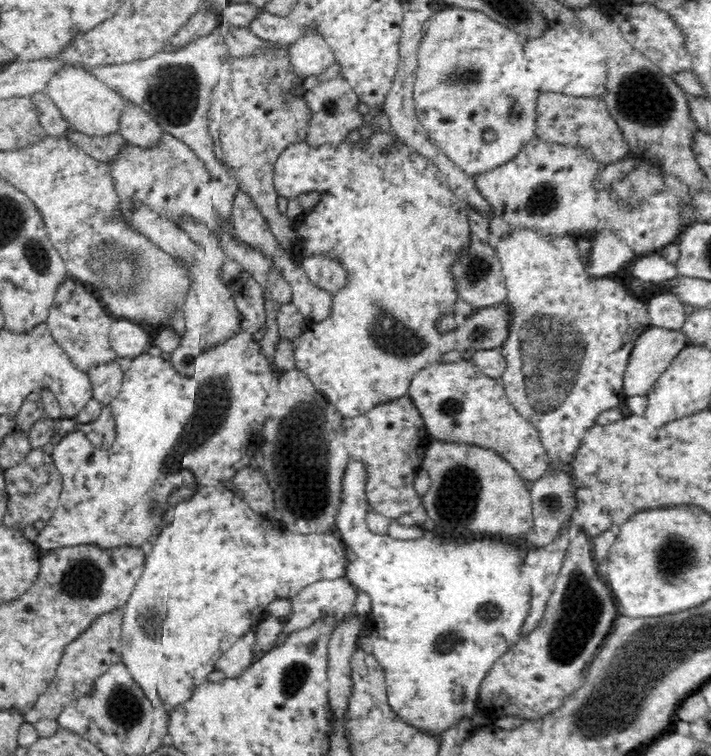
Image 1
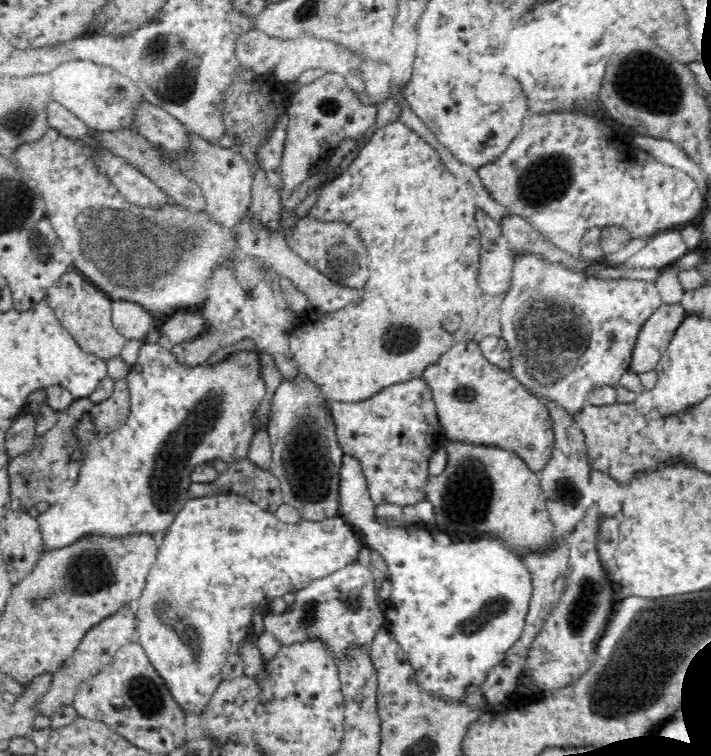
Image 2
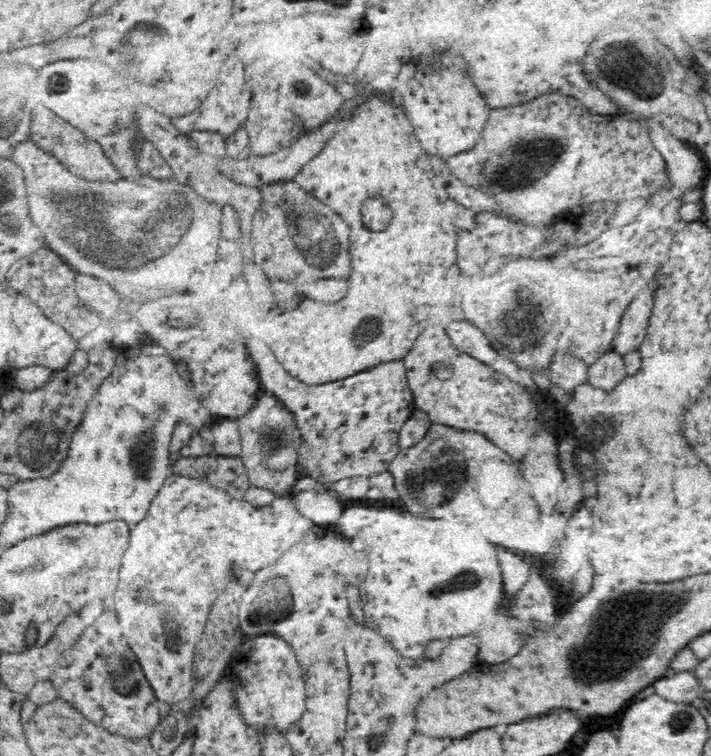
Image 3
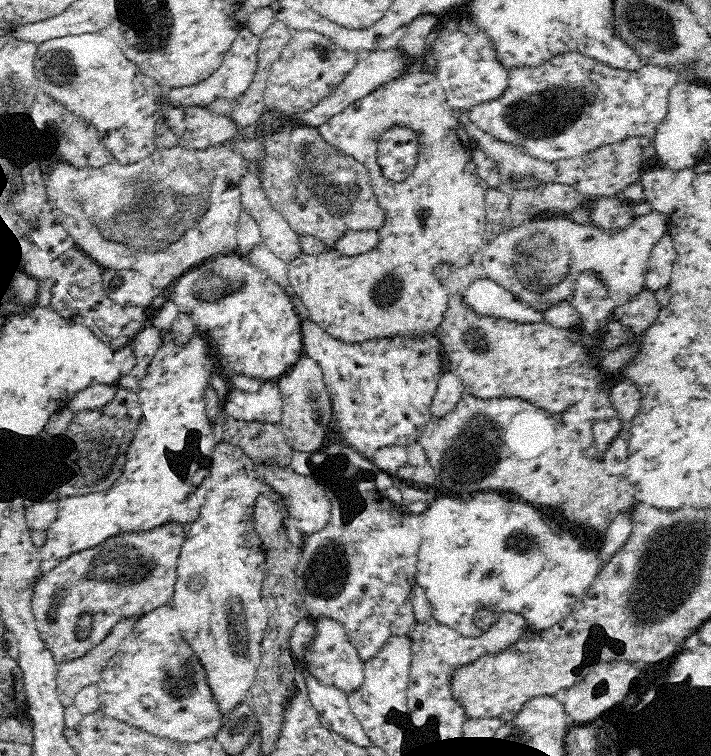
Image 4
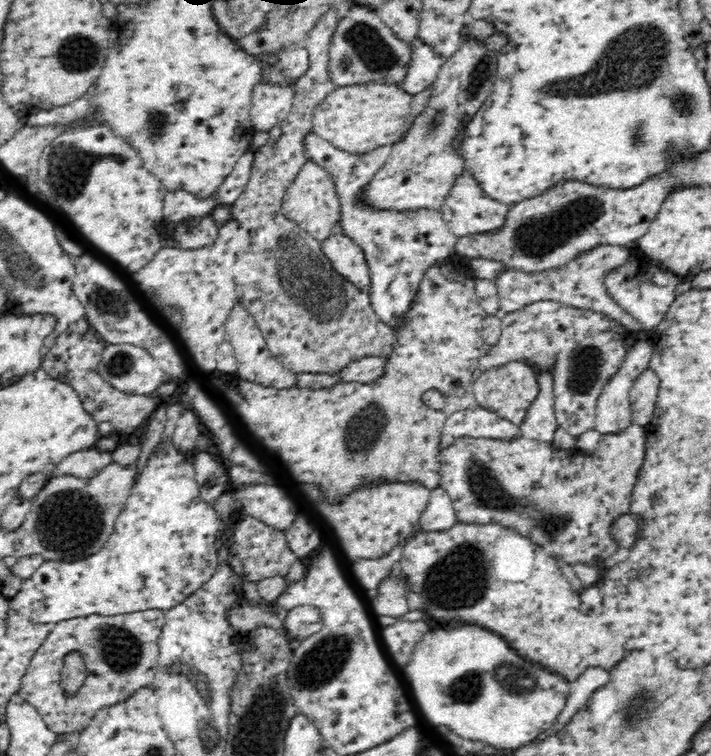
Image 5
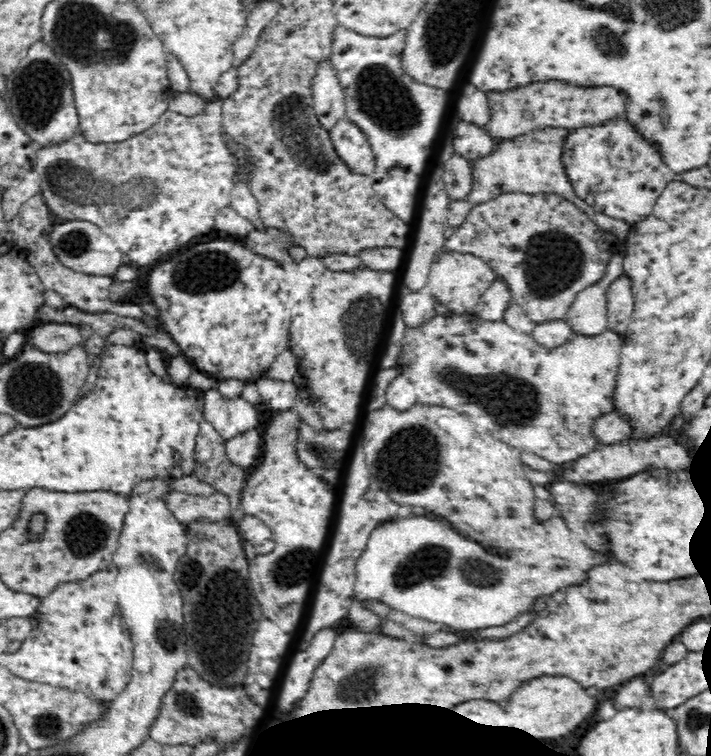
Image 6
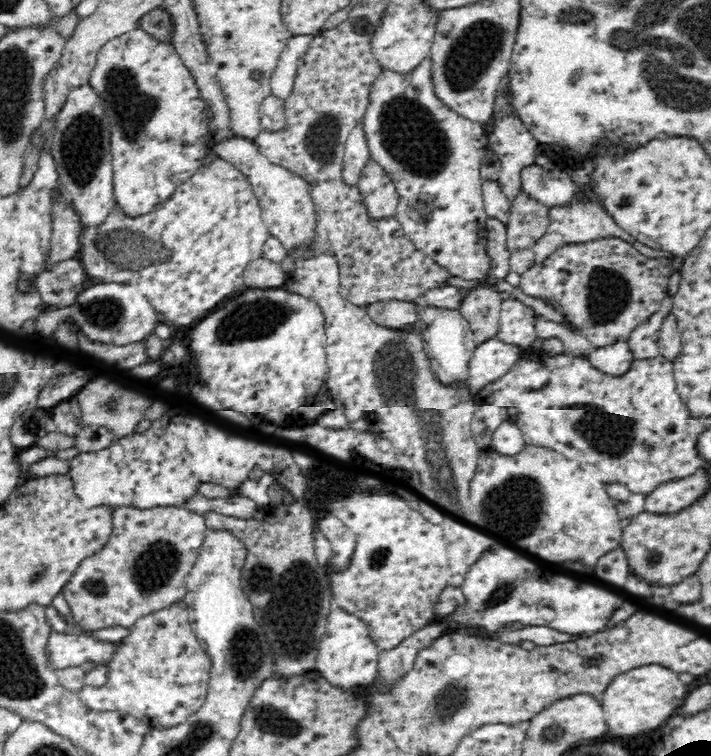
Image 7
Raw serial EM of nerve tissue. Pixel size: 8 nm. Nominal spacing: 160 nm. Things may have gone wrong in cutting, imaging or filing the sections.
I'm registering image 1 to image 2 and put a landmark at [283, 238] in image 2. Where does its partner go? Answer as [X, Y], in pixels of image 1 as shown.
[281, 243]

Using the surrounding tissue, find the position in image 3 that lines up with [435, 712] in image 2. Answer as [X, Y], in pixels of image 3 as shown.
[400, 685]

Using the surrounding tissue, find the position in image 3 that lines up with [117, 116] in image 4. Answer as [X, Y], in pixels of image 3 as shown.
[108, 133]

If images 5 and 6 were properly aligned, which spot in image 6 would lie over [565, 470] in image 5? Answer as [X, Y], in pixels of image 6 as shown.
[518, 362]

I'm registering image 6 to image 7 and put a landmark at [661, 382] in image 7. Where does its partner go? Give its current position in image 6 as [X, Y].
[613, 358]

